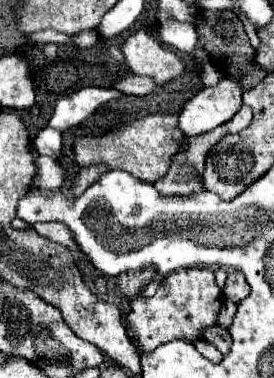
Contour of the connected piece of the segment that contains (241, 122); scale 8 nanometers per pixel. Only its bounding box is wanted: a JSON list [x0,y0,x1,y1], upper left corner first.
[154,106,252,196]

